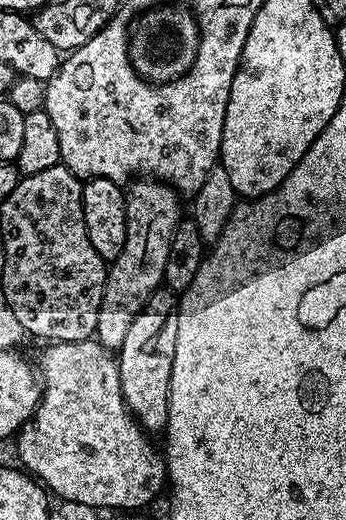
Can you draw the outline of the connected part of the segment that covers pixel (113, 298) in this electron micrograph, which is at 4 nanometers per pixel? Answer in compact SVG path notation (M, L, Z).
M134 180L129 183L125 195L124 248L120 248L120 256L109 263L94 329L96 341L111 352L117 352L122 347L132 320L136 320L138 313L146 307L146 301L152 296L152 292L163 285L164 264L168 264L172 232L176 232L183 217L182 210L178 207L180 195L170 184L155 180Z

